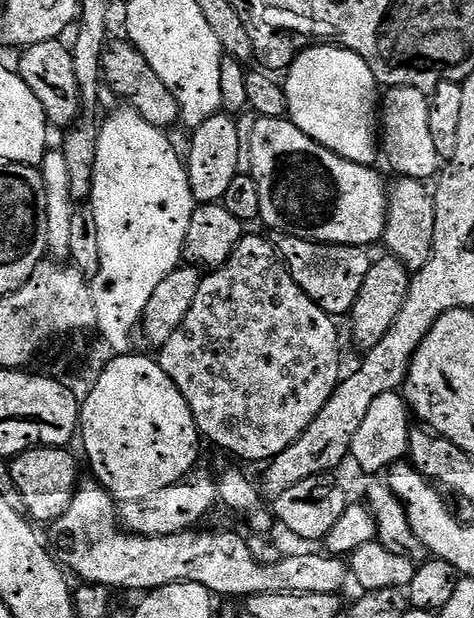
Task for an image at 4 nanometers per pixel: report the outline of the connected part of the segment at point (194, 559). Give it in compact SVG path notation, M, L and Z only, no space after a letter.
M95 481L81 482L77 486L70 501L70 509L66 509L66 513L62 513L62 517L58 517L50 527L53 543L51 546L58 552L59 562L73 576L76 574L80 581L97 583L109 589L121 587L124 591L149 593L171 583L190 582L204 586L216 597L219 595L247 597L262 593L330 593L334 595L343 592L343 587L350 583L350 567L343 558L333 557L327 553L319 553L320 555L288 553L278 561L278 565L262 565L262 561L254 561L254 557L250 557L248 541L243 534L240 536L232 531L204 530L193 529L166 537L146 537L125 531L118 518L117 500L113 499L112 494L102 484Z

